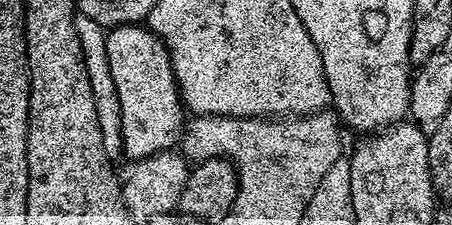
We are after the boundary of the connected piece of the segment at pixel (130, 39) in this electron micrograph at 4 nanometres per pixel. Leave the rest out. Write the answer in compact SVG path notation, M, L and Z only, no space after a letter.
M129 24L127 26L114 26L107 31L107 60L110 64L111 75L114 76L114 86L118 92L120 115L122 116L122 140L124 141L123 153L129 154L129 159L135 160L138 158L145 158L150 154L156 154L159 150L173 149L177 144L176 141L181 141L182 131L186 126L186 107L180 100L180 90L176 86L176 77L172 71L172 57L168 55L168 48L165 46L164 41L159 36L149 29L144 24Z

